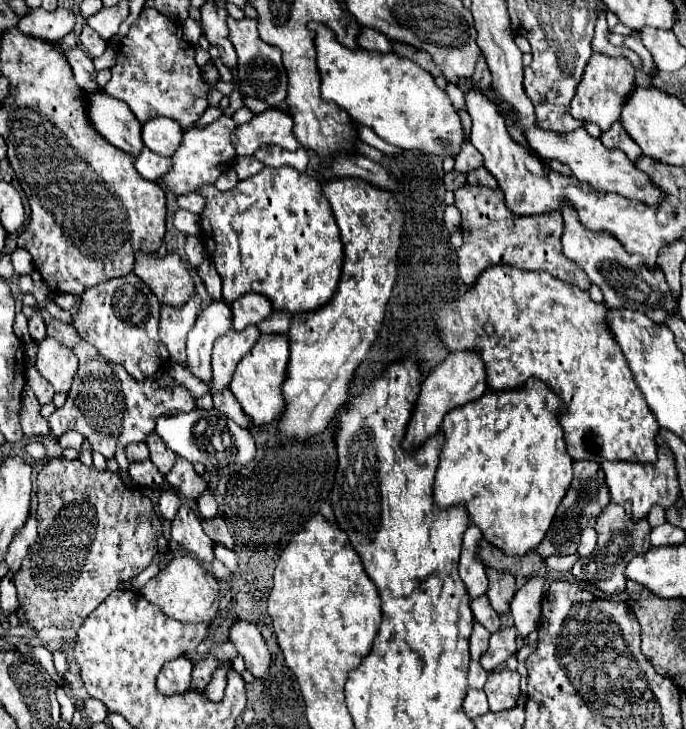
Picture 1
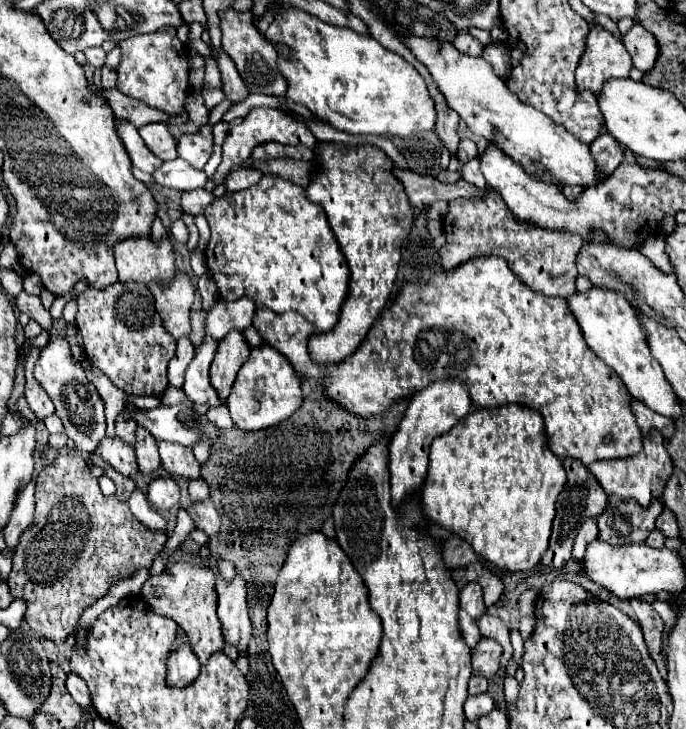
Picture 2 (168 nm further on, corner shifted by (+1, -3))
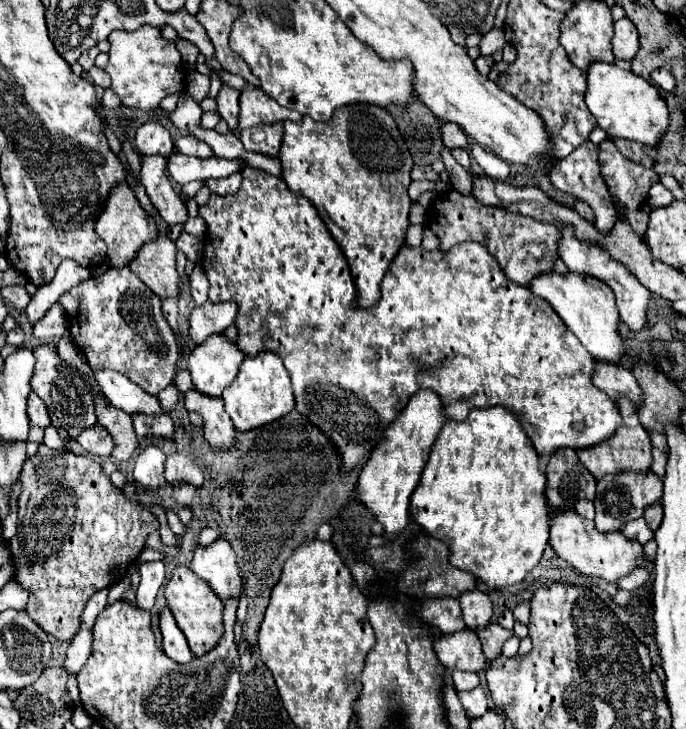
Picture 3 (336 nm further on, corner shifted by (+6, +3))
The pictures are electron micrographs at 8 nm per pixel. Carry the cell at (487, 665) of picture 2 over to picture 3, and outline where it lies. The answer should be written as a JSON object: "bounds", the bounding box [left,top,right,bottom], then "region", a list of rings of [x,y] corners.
{"bounds":[434,630,488,672],"region":[[[462,630],[456,634],[444,634],[434,642],[440,662],[452,670],[480,672],[488,666],[488,660],[482,652],[480,638],[474,630]]]}

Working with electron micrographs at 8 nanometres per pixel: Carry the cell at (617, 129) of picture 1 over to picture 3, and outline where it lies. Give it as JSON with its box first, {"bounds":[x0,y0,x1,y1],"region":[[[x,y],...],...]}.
{"bounds":[548,140,618,232],"region":[[[588,140],[588,142],[580,144],[570,156],[562,158],[562,160],[552,168],[552,172],[550,172],[548,176],[550,176],[550,182],[552,182],[558,190],[562,190],[562,192],[566,192],[566,194],[572,194],[572,196],[576,196],[576,198],[580,198],[580,200],[584,200],[584,202],[594,210],[594,218],[596,218],[594,224],[596,224],[596,228],[598,228],[600,232],[608,232],[608,230],[614,226],[614,222],[616,222],[616,218],[618,218],[618,212],[616,212],[616,208],[614,208],[614,204],[612,204],[612,200],[610,200],[608,186],[606,186],[606,182],[604,182],[598,152],[600,152],[600,146]]]}

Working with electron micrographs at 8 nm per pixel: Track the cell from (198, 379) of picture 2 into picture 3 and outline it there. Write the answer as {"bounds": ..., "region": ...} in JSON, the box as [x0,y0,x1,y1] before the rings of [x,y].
{"bounds":[184,388,234,450],"region":[[[192,388],[184,394],[184,404],[188,412],[198,412],[204,418],[204,436],[212,448],[224,450],[234,444],[234,426],[224,412],[222,398],[200,396],[200,392]]]}

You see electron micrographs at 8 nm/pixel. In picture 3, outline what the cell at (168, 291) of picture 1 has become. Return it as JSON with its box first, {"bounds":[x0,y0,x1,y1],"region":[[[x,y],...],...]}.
{"bounds":[96,184,158,268],"region":[[[120,184],[108,198],[104,212],[100,214],[96,222],[96,234],[106,242],[108,246],[108,266],[110,268],[124,268],[130,266],[134,256],[140,252],[140,248],[158,236],[158,226],[152,216],[146,214],[146,210],[140,206],[140,202],[134,196],[134,190],[128,184]]]}

